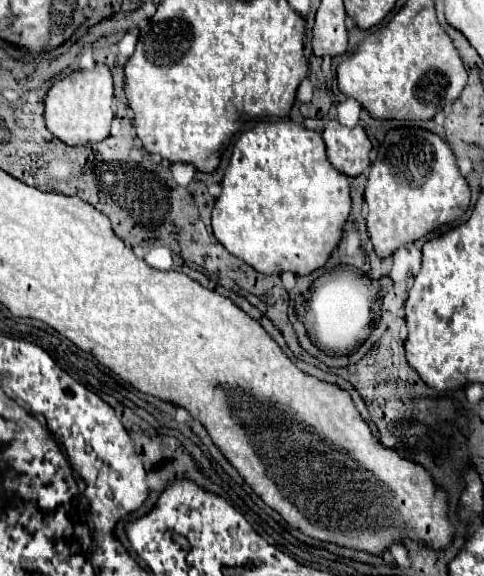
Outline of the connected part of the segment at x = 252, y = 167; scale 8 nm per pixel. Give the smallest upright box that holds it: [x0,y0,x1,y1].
[213,121,351,275]

